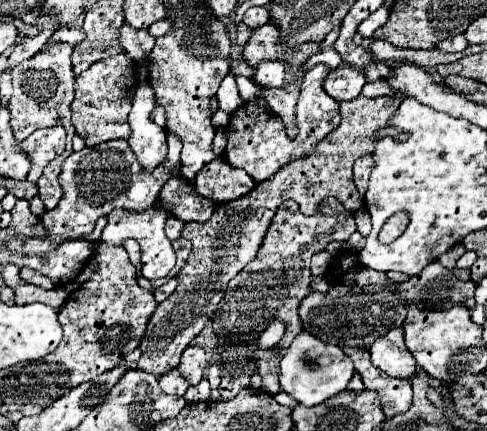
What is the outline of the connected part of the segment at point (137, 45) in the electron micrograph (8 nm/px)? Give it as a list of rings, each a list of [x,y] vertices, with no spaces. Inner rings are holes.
[[[129,24],[121,26],[121,34],[119,34],[121,46],[123,50],[135,60],[141,62],[149,56],[149,52],[155,46],[155,38],[149,34],[149,30],[135,30]]]

